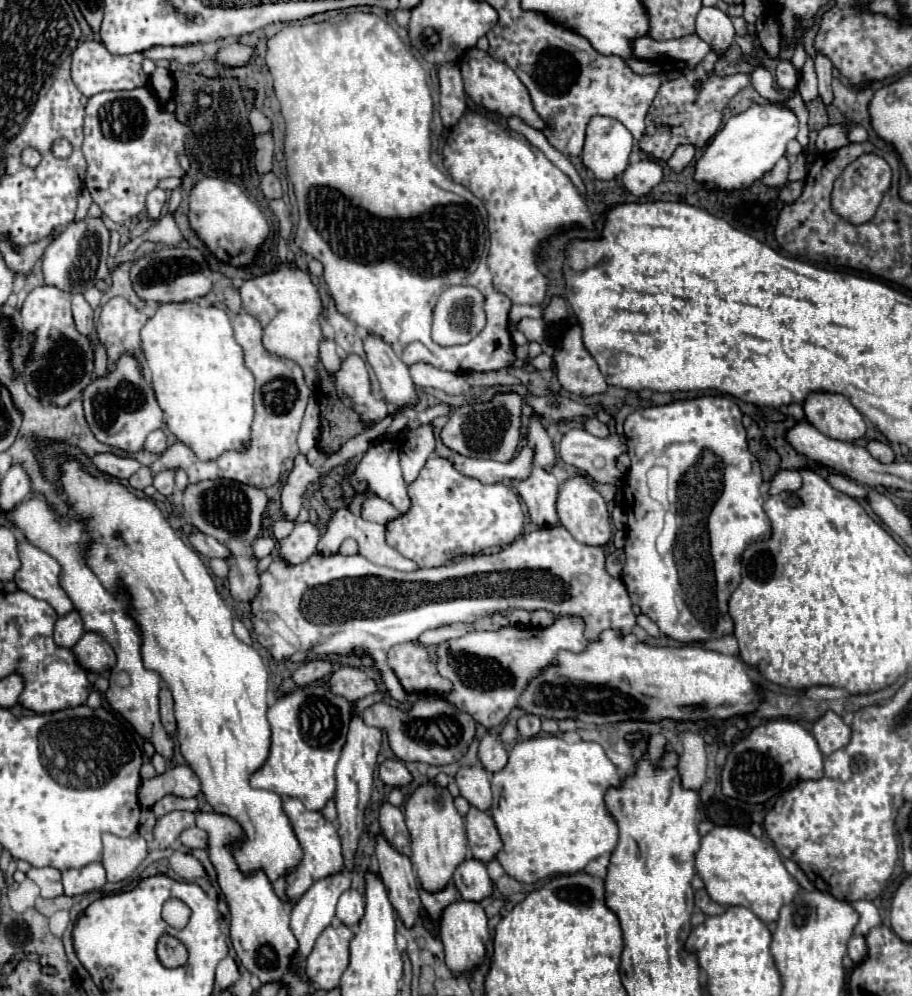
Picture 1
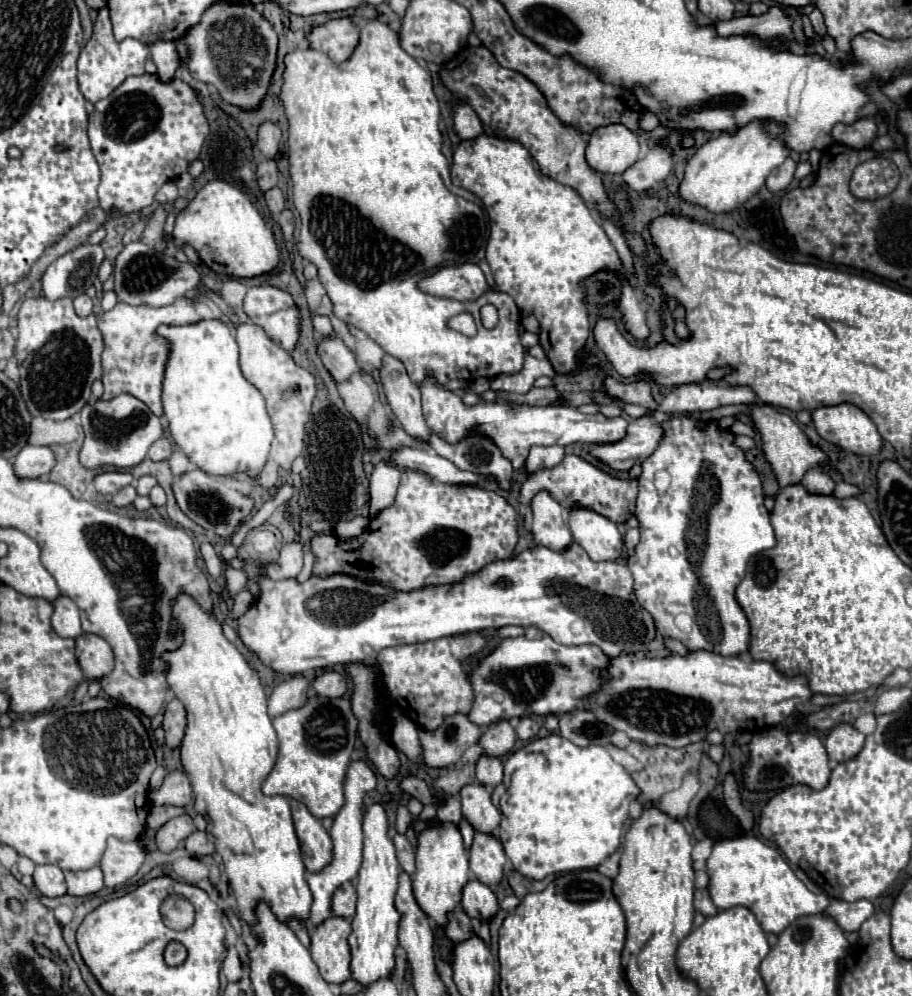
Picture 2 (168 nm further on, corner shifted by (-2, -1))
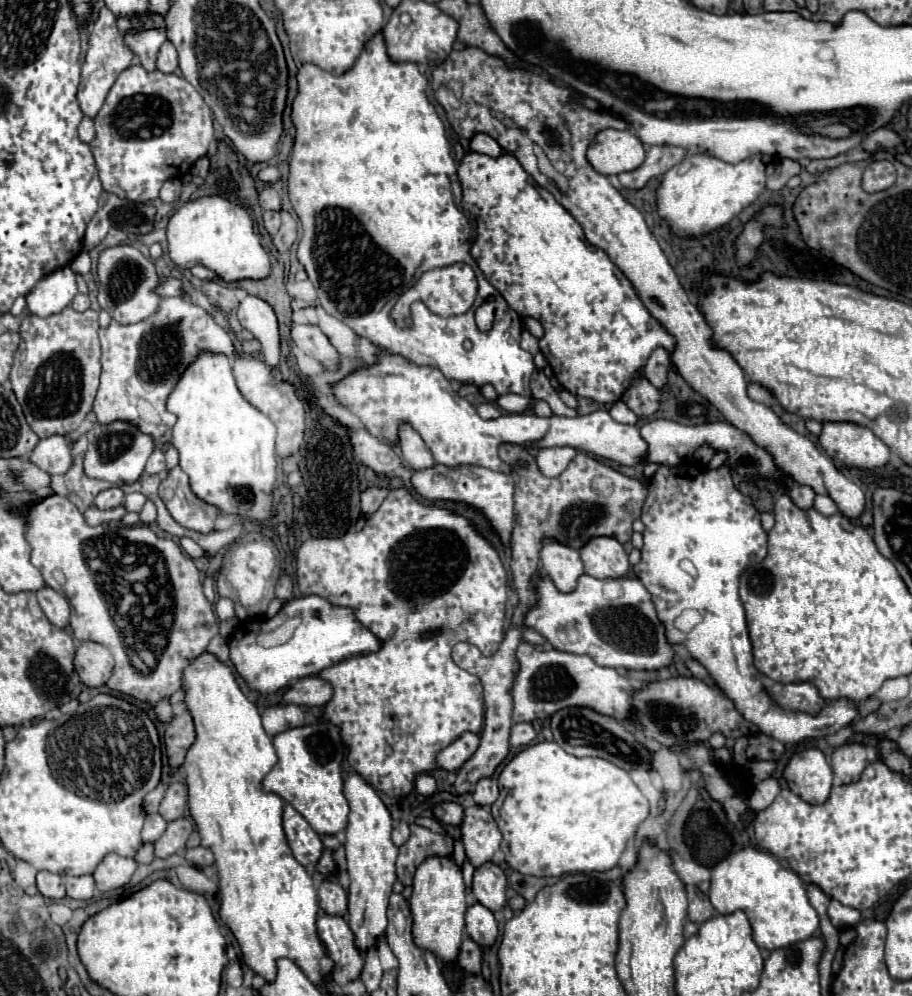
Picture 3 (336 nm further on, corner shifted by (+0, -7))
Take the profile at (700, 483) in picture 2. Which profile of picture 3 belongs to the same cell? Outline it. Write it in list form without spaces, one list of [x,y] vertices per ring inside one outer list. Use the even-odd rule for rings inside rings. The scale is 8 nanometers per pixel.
[[[683,462],[678,466],[662,466],[650,480],[648,498],[642,508],[640,520],[644,522],[644,546],[642,546],[642,560],[632,568],[636,578],[646,586],[646,590],[652,594],[652,600],[656,604],[658,618],[666,626],[666,636],[670,644],[684,644],[686,650],[692,654],[694,660],[698,660],[710,676],[716,680],[720,690],[734,700],[734,706],[746,720],[750,720],[754,726],[758,726],[760,732],[784,742],[784,744],[796,744],[804,738],[822,738],[826,734],[838,732],[840,728],[852,726],[860,712],[856,704],[842,698],[834,704],[826,706],[818,716],[808,716],[804,712],[786,712],[784,708],[778,708],[770,696],[766,696],[766,688],[762,682],[760,672],[752,664],[752,644],[748,638],[746,628],[746,616],[744,606],[738,596],[738,582],[742,572],[756,562],[762,562],[766,556],[766,538],[768,534],[760,526],[760,514],[752,506],[752,500],[738,492],[738,488],[732,482],[732,474],[728,466],[716,469],[700,469],[696,473],[696,465]],[[694,608],[698,610],[704,620],[694,626],[688,634],[678,634],[674,628],[676,616],[680,616],[682,610]]]

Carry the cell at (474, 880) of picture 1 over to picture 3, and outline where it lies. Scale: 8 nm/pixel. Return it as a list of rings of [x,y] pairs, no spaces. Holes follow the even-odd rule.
[[[472,904],[466,910],[466,934],[480,946],[488,948],[496,942],[498,936],[498,926],[494,920],[494,914],[484,908],[482,904]]]

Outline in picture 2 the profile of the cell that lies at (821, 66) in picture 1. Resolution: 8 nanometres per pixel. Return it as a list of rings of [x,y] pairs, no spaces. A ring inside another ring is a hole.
[[[814,8],[814,10],[812,10],[812,14],[810,14],[810,22],[812,22],[812,28],[814,28],[814,32],[816,32],[818,36],[826,36],[824,18],[822,18],[822,14],[820,14],[820,10],[818,10],[818,8]]]

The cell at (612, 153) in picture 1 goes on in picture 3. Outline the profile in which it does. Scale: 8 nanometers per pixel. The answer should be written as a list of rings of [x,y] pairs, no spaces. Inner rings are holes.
[[[602,130],[588,148],[590,164],[604,176],[634,170],[644,158],[644,146],[630,130]]]

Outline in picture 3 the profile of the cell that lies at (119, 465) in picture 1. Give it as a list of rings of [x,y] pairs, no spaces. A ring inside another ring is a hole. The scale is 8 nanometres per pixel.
[[[110,488],[110,490],[104,490],[96,496],[96,508],[100,510],[110,510],[110,508],[116,508],[116,506],[122,506],[124,502],[124,492],[120,488]]]

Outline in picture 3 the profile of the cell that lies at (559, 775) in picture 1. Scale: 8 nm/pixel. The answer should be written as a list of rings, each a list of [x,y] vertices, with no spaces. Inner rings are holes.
[[[544,740],[516,754],[506,764],[500,780],[502,786],[510,786],[496,816],[504,836],[502,852],[506,862],[520,874],[562,876],[570,872],[606,872],[618,864],[626,842],[650,814],[648,798],[638,790],[626,770],[602,758],[570,756],[556,742]]]

